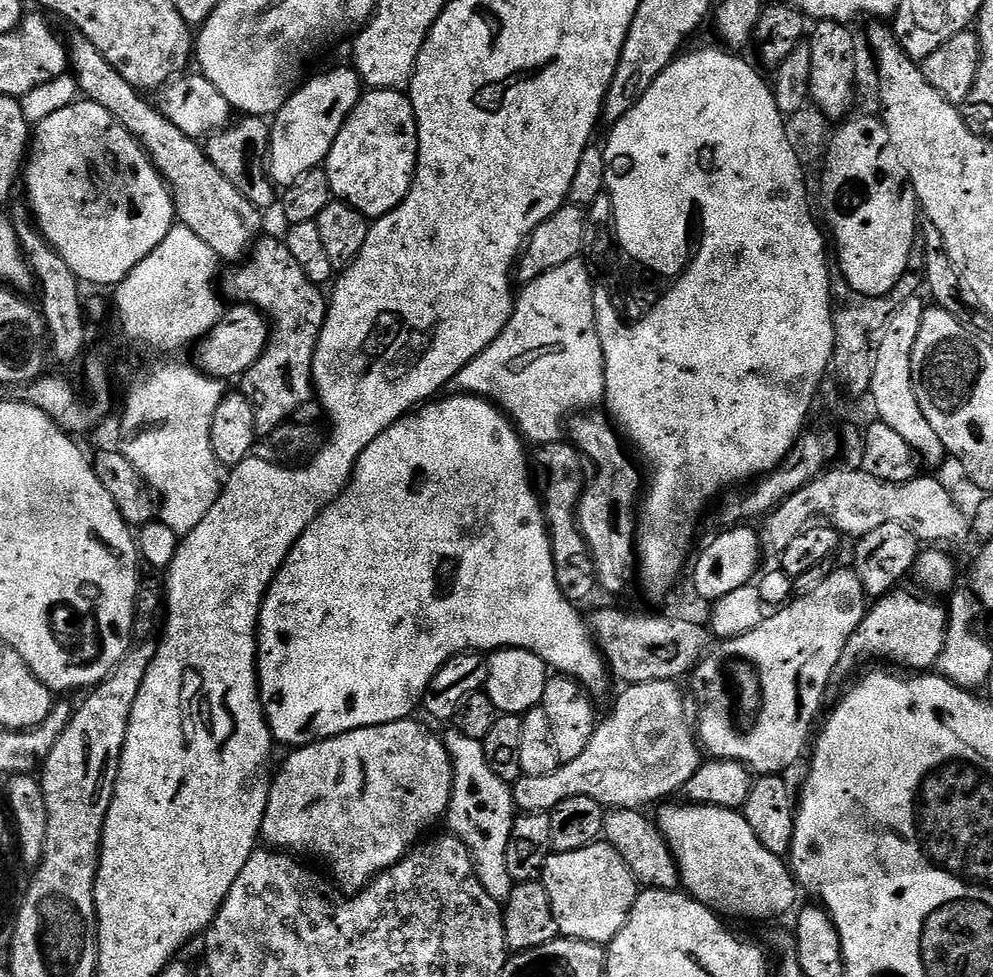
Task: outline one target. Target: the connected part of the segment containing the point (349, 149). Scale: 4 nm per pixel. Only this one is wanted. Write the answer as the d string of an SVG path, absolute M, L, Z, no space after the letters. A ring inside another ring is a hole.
M373 88L365 91L358 106L354 106L354 110L346 118L338 138L334 138L334 146L326 161L333 197L358 210L363 216L379 218L386 215L408 196L412 179L416 176L417 150L416 115L411 99L403 91L394 88Z

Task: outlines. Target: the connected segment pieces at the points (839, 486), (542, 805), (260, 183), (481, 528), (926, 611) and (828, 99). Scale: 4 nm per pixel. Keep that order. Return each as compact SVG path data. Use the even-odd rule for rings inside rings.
M840 468L837 472L825 471L767 513L762 520L764 528L759 529L763 551L779 554L786 550L790 538L821 522L836 529L837 533L844 535L845 532L851 538L870 534L870 530L878 530L878 526L897 524L906 526L906 530L910 530L917 541L928 546L948 546L944 544L969 539L969 517L966 512L964 516L963 510L956 505L955 498L948 493L942 481L917 474L906 482L895 484L853 468Z
M667 680L666 682L642 682L641 684L629 684L623 689L624 693L616 700L616 705L608 712L608 717L601 719L596 725L596 732L590 738L590 746L586 746L586 750L582 750L582 754L578 754L578 758L573 760L565 760L560 767L555 768L550 774L545 776L526 776L521 775L515 784L511 785L512 798L515 807L521 813L525 812L551 812L554 806L558 806L558 802L566 802L566 798L574 798L575 796L585 796L586 798L594 798L594 802L604 805L605 809L613 808L635 808L639 809L640 804L652 804L655 800L664 802L669 799L668 796L674 792L679 793L686 782L690 780L691 775L700 768L702 763L702 752L699 747L697 737L694 735L694 728L688 725L688 716L690 720L690 712L684 709L684 696L680 693L680 684Z
M245 115L219 132L212 133L206 140L210 162L214 162L216 169L222 173L222 178L227 178L233 184L234 190L238 190L238 194L242 194L245 200L261 210L267 210L278 200L277 185L273 184L272 176L268 172L271 137L272 129L265 117Z
M455 394L456 396L448 396L445 400L441 398L433 399L431 402L425 403L423 406L417 407L415 410L403 416L398 422L394 422L386 430L382 430L382 434L378 434L378 438L374 438L374 442L370 442L370 446L366 446L366 450L360 455L360 461L356 463L356 468L352 471L352 479L349 480L347 488L317 516L316 521L312 523L306 531L298 538L296 545L288 552L287 558L282 562L282 566L278 570L278 574L272 579L272 584L268 588L267 594L264 596L263 602L260 604L260 627L256 633L256 683L259 685L260 705L264 711L264 717L268 723L268 729L272 731L273 741L277 745L289 744L289 749L295 750L303 748L305 744L315 744L317 740L329 740L335 736L341 736L347 732L353 732L359 728L373 728L379 724L389 724L390 722L398 722L399 720L407 720L413 715L415 708L421 707L424 699L424 691L426 686L430 686L430 678L434 678L434 674L442 667L451 656L456 656L460 652L469 650L499 650L501 648L521 648L522 650L530 650L534 654L538 654L538 658L542 658L542 662L547 664L553 673L571 676L577 683L583 685L585 689L600 688L604 684L604 679L609 679L610 673L605 665L604 658L600 654L596 641L593 640L589 625L580 617L581 609L573 604L571 600L567 600L562 594L562 590L558 590L558 578L554 570L554 562L552 558L552 543L548 538L548 524L544 520L544 511L542 502L538 497L537 491L534 489L534 480L530 475L530 456L524 453L526 447L525 441L519 432L516 431L516 425L496 407L490 400L484 400L481 396L470 396L467 394Z
M897 590L881 596L876 604L867 609L846 650L836 667L835 679L844 680L859 664L867 660L889 660L897 664L897 669L907 670L912 674L924 674L935 669L938 654L946 642L948 629L948 609L943 603L935 604L935 599L927 595L915 596L912 592Z
M822 20L815 25L816 33L811 33L812 61L810 62L810 100L829 121L840 122L853 111L852 99L856 96L856 40L847 23L839 20Z

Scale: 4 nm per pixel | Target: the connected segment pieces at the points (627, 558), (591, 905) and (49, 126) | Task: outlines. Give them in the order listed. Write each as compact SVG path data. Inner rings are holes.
M576 414L570 420L570 440L580 450L580 455L589 465L596 467L596 473L591 473L586 484L586 491L581 495L576 506L576 522L580 533L592 552L592 560L596 564L596 578L601 589L608 592L620 592L628 584L628 579L634 576L634 557L636 556L636 537L638 535L638 516L634 509L642 492L642 472L632 465L626 449L620 445L622 436L614 427L613 421L607 415Z
M597 842L582 850L552 852L544 861L542 883L550 898L550 910L554 910L557 933L566 940L585 940L601 946L607 946L620 933L638 895L638 882L632 877L632 871L606 842Z
M81 99L35 125L23 184L36 227L85 285L122 283L177 223L172 194L144 149L91 100Z

